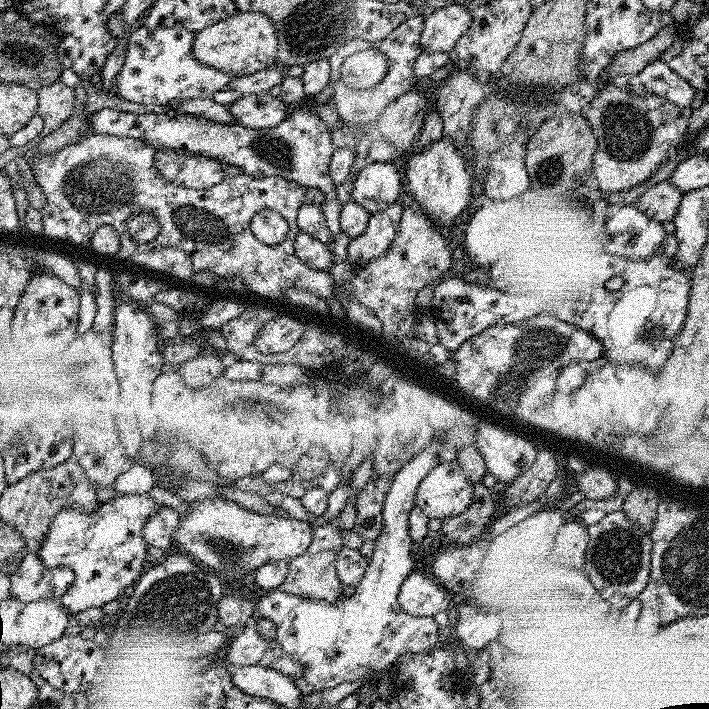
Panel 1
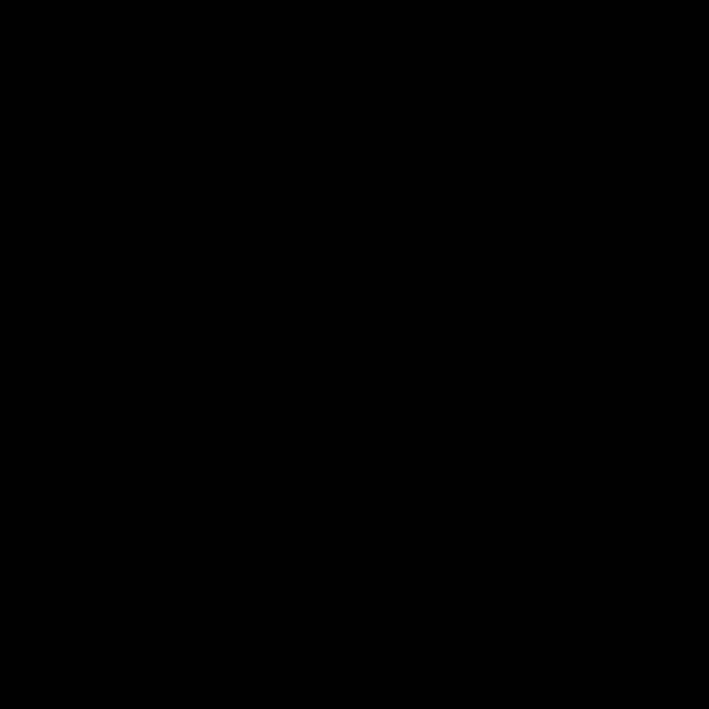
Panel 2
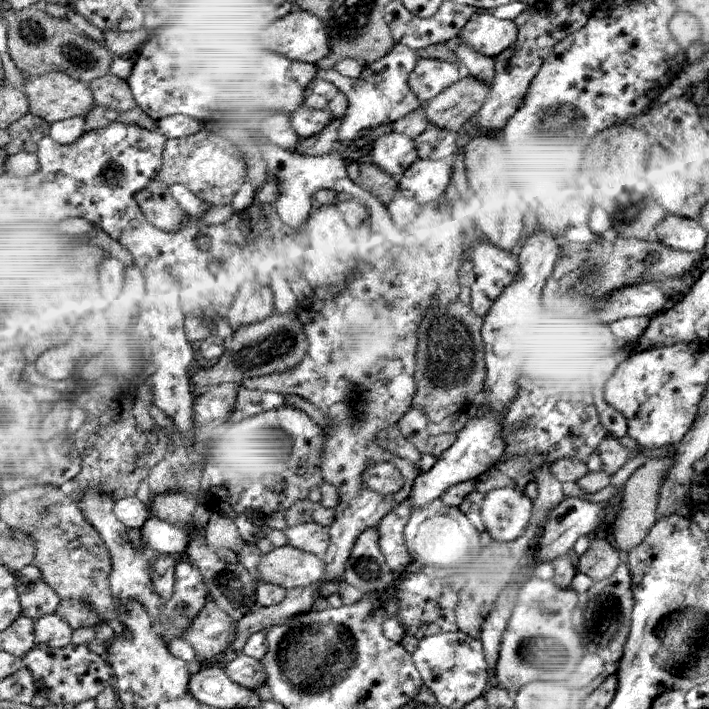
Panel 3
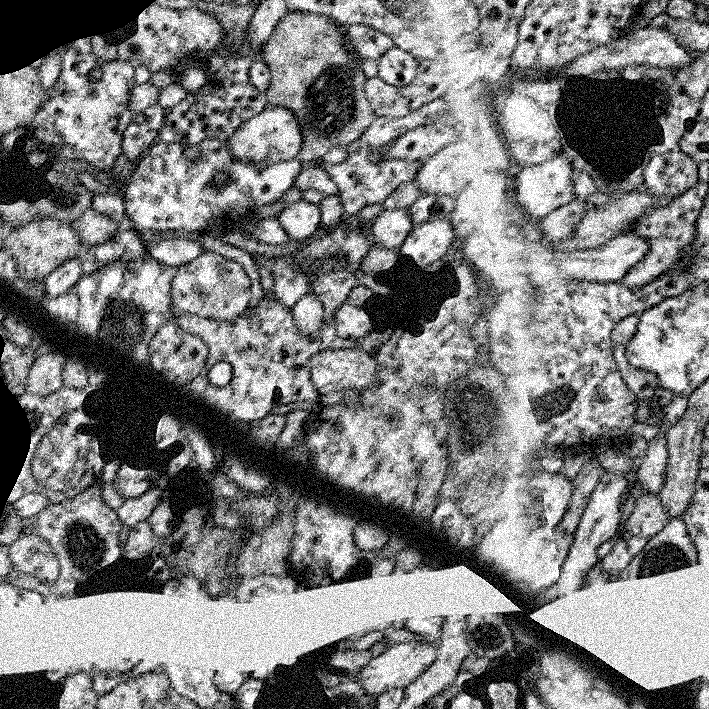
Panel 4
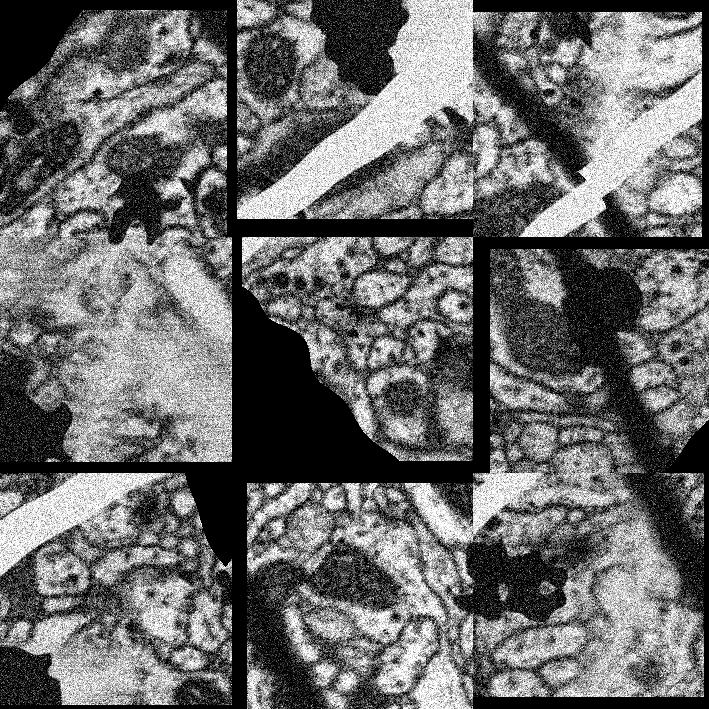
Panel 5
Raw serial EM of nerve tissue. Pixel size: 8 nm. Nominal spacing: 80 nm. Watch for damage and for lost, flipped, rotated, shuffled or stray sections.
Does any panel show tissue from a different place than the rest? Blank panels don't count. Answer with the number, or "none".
none

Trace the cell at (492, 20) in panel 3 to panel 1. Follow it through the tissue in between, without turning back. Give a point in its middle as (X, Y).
(441, 31)

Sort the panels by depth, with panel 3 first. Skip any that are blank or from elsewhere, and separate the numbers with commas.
3, 4, 1, 5

